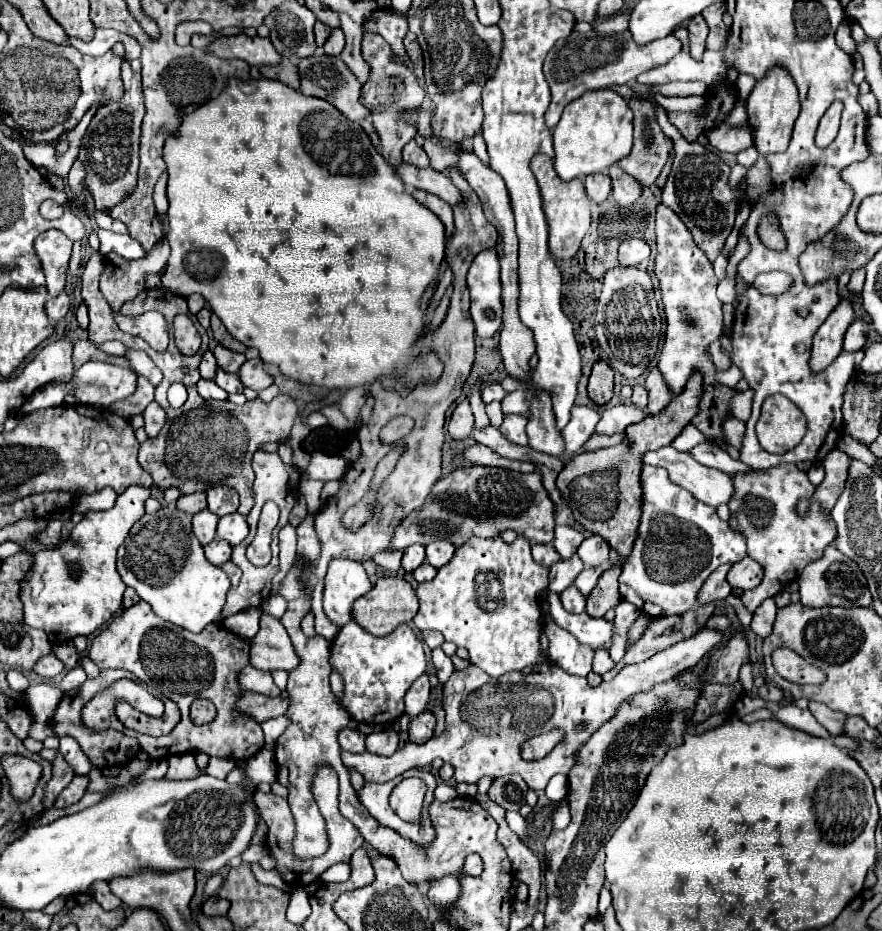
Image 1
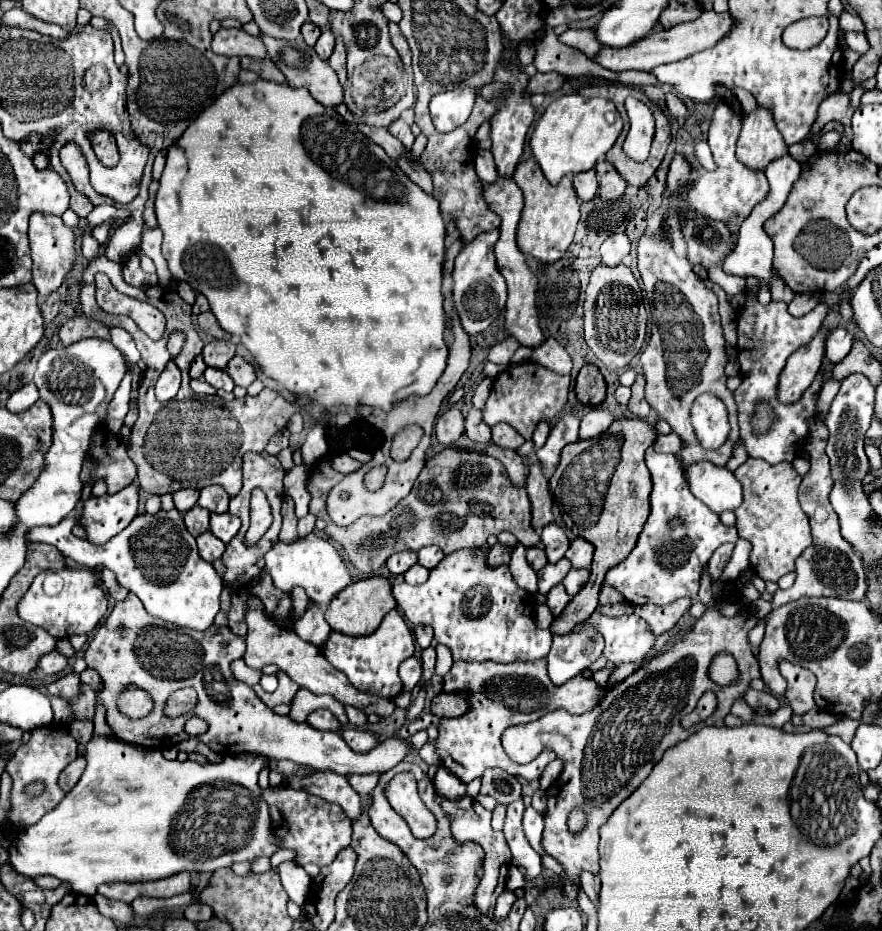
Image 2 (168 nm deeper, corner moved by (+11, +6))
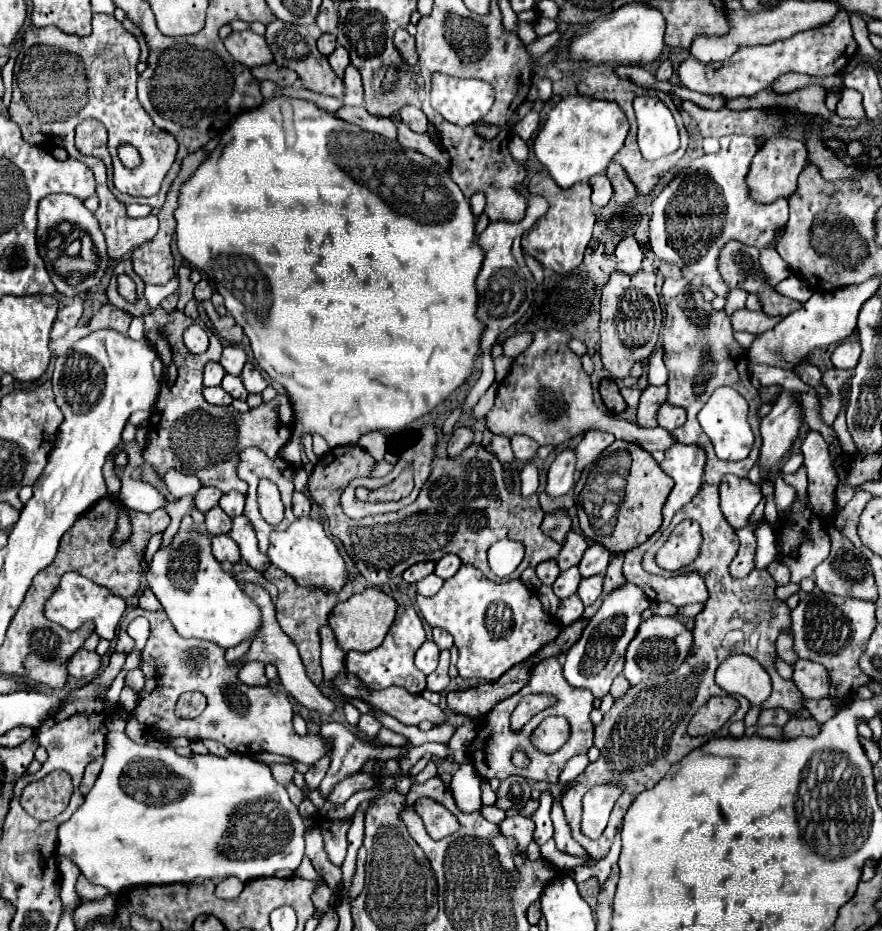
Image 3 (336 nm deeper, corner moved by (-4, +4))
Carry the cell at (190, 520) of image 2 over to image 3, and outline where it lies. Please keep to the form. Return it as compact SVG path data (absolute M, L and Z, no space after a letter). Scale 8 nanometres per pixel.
M214 507L206 513L206 529L208 529L210 535L228 533L230 525L232 525L232 519L220 507Z

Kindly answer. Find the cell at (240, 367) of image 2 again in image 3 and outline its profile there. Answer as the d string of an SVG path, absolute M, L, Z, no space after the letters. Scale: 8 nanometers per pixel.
M246 361L240 379L242 379L248 393L262 393L266 389L266 381L264 381L264 377L260 375L260 371L256 369L256 365L252 361Z

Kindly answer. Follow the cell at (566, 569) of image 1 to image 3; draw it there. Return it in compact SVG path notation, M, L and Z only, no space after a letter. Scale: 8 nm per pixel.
M572 567L572 569L564 571L564 573L560 573L560 577L556 579L556 583L552 585L556 597L566 599L566 597L574 595L576 589L578 589L578 585L580 585L580 579L582 579L582 577L580 577L580 573L578 573L578 567Z

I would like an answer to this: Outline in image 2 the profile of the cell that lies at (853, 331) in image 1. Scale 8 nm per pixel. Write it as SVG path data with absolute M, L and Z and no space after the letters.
M837 327L837 329L831 331L829 337L827 337L825 357L827 357L831 363L839 363L839 361L849 353L851 343L853 343L851 333L849 333L845 327Z

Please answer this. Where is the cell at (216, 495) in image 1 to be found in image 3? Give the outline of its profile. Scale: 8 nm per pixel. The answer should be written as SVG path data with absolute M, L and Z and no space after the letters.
M230 491L230 493L222 495L222 499L220 499L220 507L222 507L230 517L242 515L244 503L246 503L246 497L244 497L242 493L236 493L236 491Z

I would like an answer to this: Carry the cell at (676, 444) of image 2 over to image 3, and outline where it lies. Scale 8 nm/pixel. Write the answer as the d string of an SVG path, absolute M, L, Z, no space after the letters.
M558 329L534 331L532 343L514 359L510 373L498 385L496 403L486 415L486 427L504 437L526 435L538 441L538 445L562 445L572 437L598 429L612 433L616 439L634 443L648 453L668 449L668 445L674 443L670 431L660 427L644 429L596 407L592 397L592 381L582 369L580 357L570 351L570 339L570 333Z

